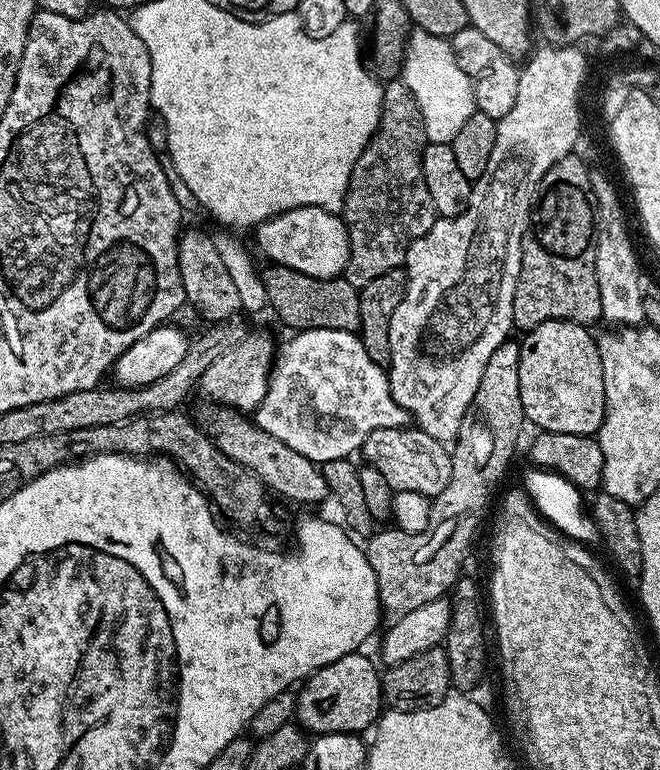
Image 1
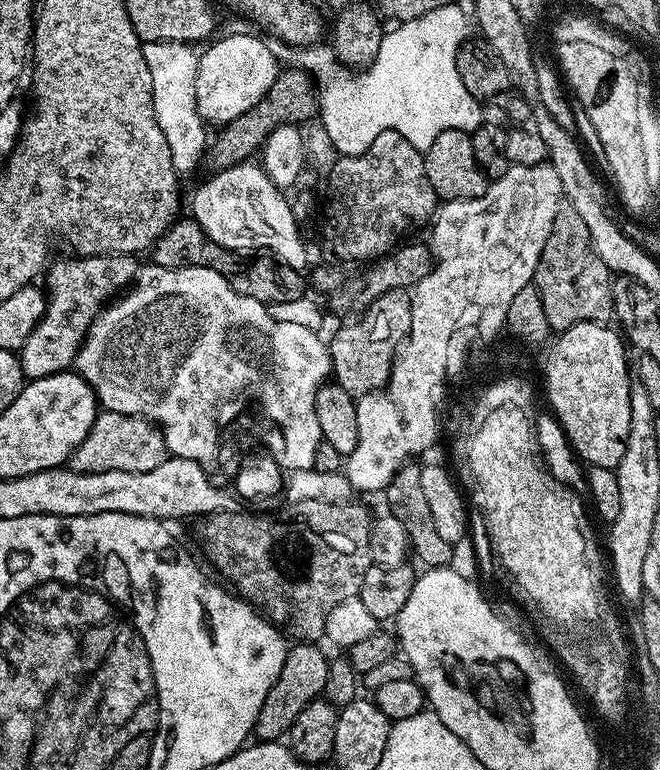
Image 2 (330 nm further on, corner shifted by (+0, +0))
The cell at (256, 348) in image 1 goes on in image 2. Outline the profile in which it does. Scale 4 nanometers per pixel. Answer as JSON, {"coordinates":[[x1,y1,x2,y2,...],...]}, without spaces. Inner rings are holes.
{"coordinates":[[101,411,94,426,90,426,90,434,86,434,86,438,82,438,80,445,72,451,70,467,73,472,145,472,154,470,154,466,162,466,169,455,163,432,151,420,121,412]]}

